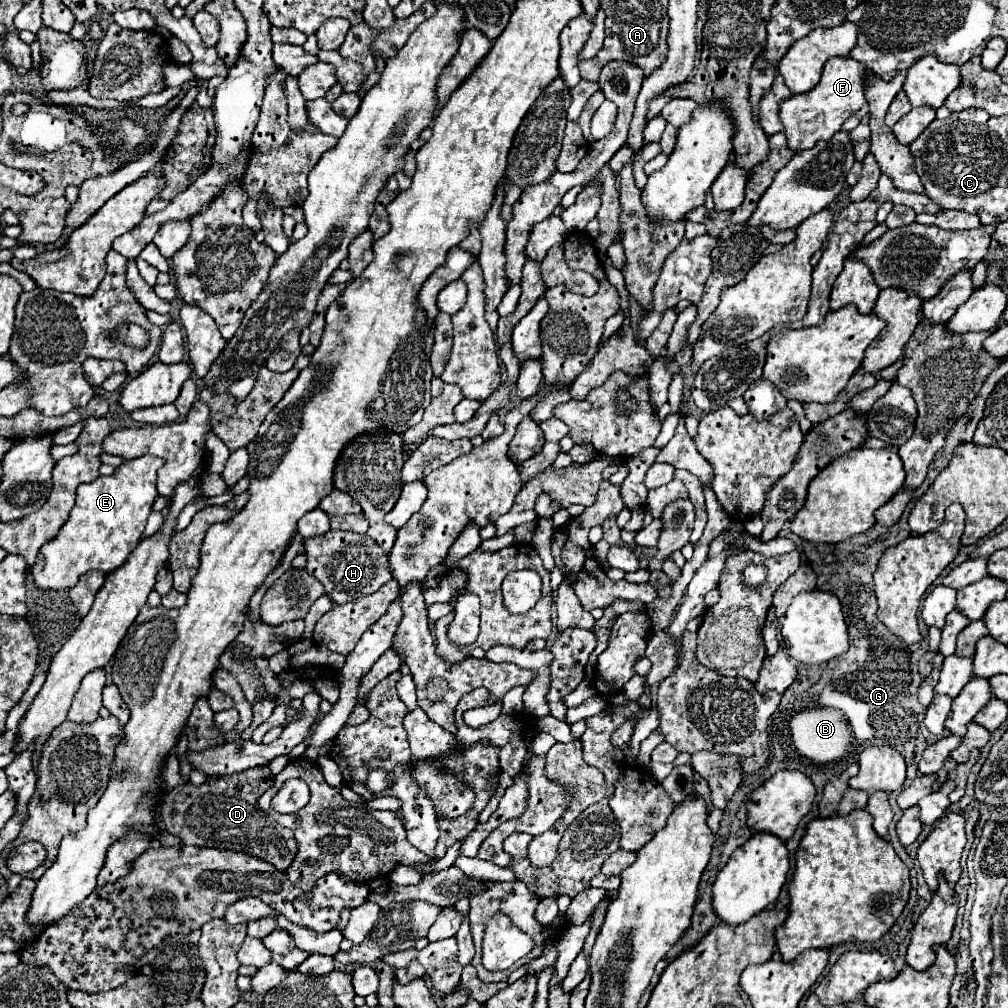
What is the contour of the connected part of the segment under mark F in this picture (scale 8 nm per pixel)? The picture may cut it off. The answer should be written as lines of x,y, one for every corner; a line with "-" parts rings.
849,55
829,59
825,63
823,77
815,89
811,89
809,93
793,95
791,99
781,103
779,117
781,123
785,125
789,147
793,151
799,151
799,149
811,149
819,141
829,141
841,129
845,119
857,113
859,107
865,103
863,91
867,77
869,77
869,69
863,63
851,59

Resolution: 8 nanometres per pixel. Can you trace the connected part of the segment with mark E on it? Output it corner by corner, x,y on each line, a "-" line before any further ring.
143,455
123,463
109,477
97,477
93,483
79,485
69,519
59,529
59,535
41,549
37,563
31,567
37,587
71,589
79,577
91,569
103,573
119,569
141,541
145,521
157,497
157,469
163,467
163,463
161,457

